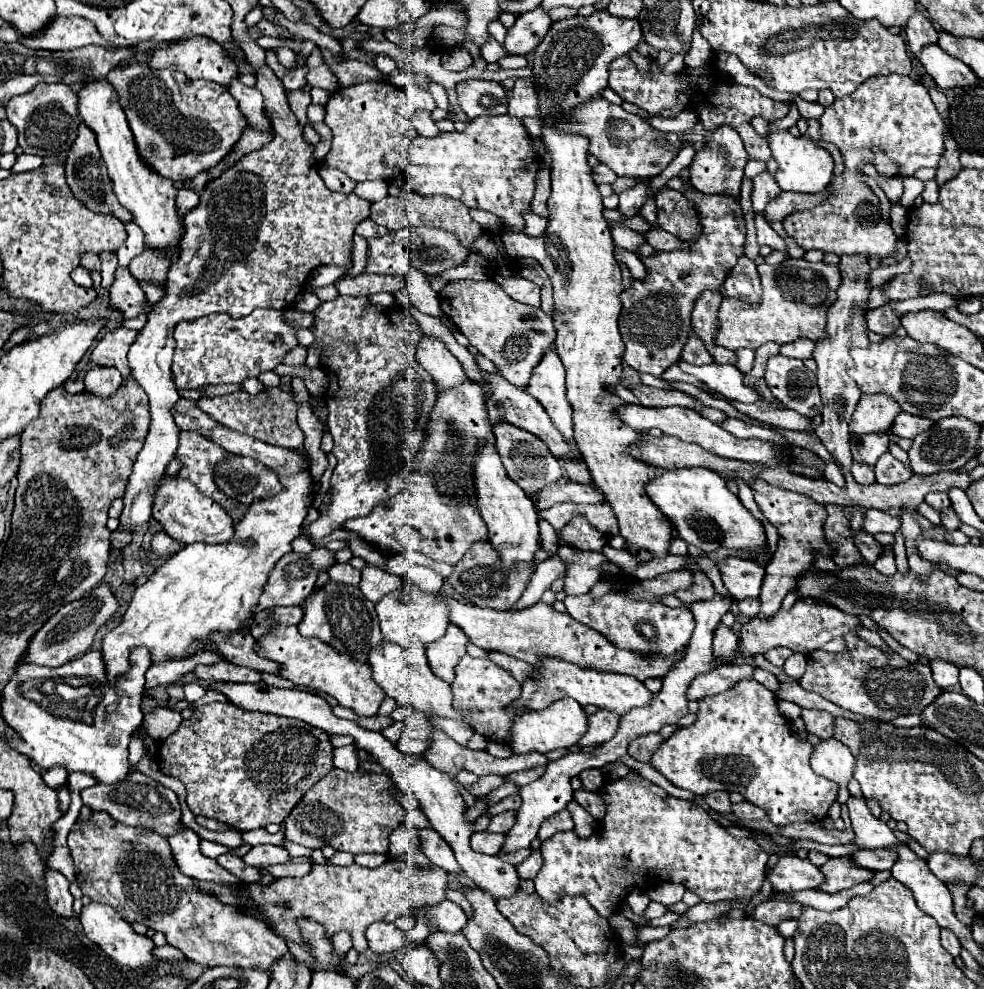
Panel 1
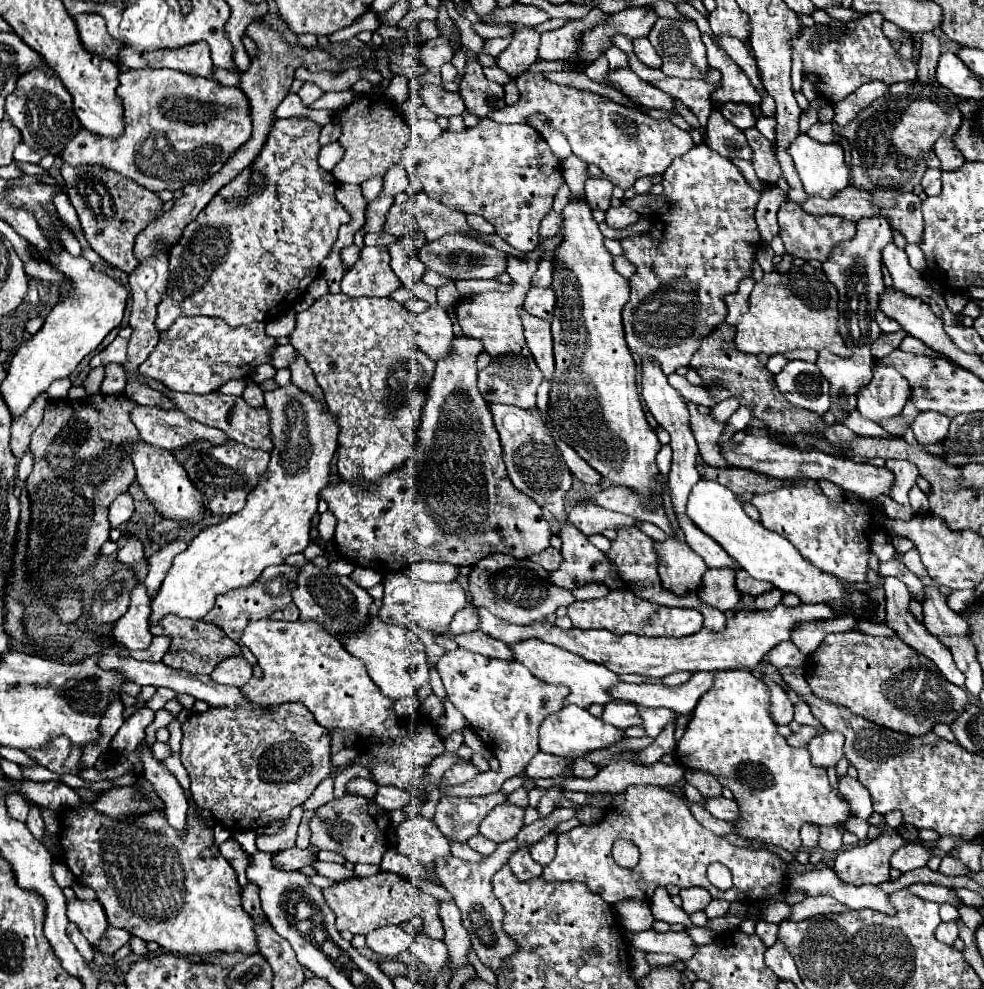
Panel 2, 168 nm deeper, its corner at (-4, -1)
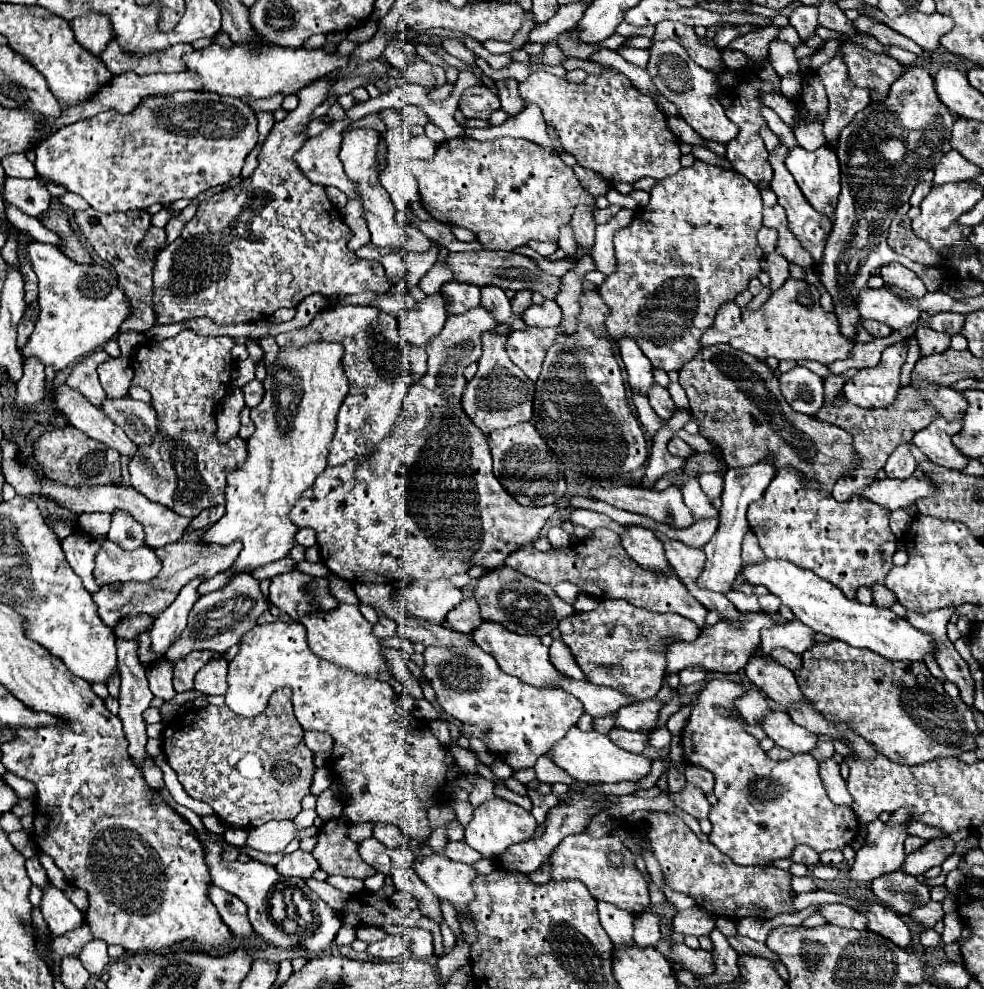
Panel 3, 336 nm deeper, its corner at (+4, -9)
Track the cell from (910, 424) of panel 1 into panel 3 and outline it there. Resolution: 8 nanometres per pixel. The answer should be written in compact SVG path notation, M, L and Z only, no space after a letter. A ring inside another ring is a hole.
M936 417L928 427L918 431L912 443L932 461L946 469L964 471L968 459L954 447L952 437L962 429L962 419L946 421L944 417Z

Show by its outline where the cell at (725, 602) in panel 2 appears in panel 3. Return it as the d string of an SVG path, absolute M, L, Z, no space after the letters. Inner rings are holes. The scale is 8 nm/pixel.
M770 457L750 467L736 467L736 469L726 471L724 491L722 491L722 509L720 509L720 527L704 547L706 567L702 571L702 579L698 579L698 587L706 587L716 593L728 593L732 589L730 585L734 583L734 577L738 575L738 571L742 569L740 545L742 545L744 533L748 531L748 521L746 521L748 505L752 501L762 499L762 493L766 491L774 475L776 475L776 467L774 467L774 459Z

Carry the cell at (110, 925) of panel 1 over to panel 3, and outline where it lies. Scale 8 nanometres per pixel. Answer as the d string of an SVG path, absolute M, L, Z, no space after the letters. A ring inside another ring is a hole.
M52 883L42 887L40 911L54 935L64 935L66 931L78 927L78 923L84 923L84 917L76 905L68 901L64 891L56 889Z

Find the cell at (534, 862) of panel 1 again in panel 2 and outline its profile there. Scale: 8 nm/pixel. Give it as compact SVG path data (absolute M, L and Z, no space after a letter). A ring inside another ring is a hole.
M548 833L538 843L534 843L534 847L530 847L532 859L542 867L546 867L554 859L554 853L556 853L556 835L554 833Z

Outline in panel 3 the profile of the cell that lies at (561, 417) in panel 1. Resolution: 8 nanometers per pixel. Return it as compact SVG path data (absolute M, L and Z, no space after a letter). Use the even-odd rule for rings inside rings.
M488 285L488 287L482 287L480 291L482 291L482 307L486 307L488 311L492 311L494 317L500 323L512 323L514 329L524 327L522 319L514 319L512 309L510 309L510 299L506 297L506 293L500 287Z

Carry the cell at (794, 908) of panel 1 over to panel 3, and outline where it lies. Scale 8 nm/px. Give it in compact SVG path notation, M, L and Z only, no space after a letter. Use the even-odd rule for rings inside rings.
M822 905L820 913L826 917L828 923L834 923L834 925L850 927L858 931L868 929L868 919L848 905Z

